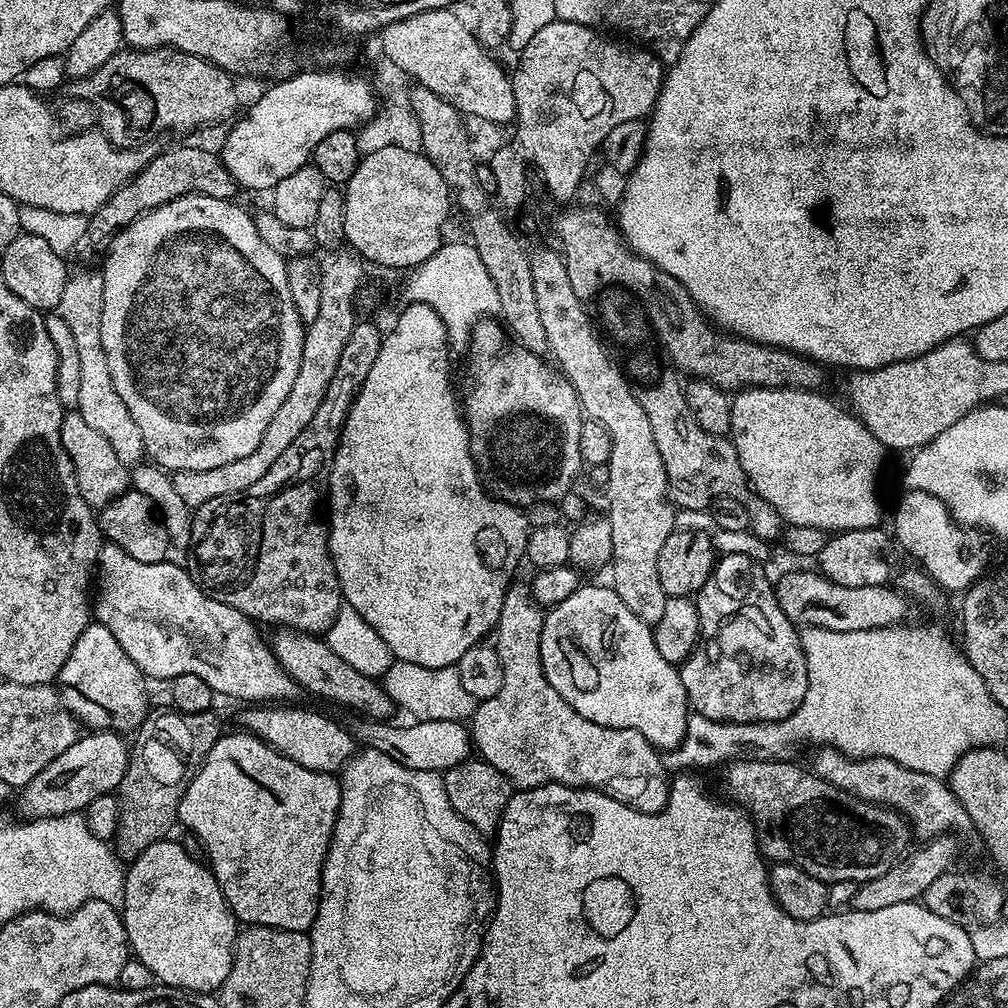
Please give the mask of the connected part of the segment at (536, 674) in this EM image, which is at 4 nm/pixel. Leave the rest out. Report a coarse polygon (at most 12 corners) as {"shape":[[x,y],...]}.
{"shape":[[527,583],[494,629],[502,690],[470,717],[517,789],[607,789],[661,812],[669,773],[638,730],[598,726],[546,682]]}

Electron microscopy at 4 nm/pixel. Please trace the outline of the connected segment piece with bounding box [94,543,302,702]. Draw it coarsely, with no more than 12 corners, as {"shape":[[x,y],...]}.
{"shape":[[105,543],[94,616],[153,681],[292,702],[261,629]]}

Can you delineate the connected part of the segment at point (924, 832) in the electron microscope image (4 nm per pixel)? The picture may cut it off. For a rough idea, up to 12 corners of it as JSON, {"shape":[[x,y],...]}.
{"shape":[[820,746],[810,770],[895,808],[917,841],[969,827],[941,777]]}

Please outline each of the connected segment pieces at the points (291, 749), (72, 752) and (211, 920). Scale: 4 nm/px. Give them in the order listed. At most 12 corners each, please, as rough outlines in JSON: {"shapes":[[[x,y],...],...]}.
{"shapes":[[[248,706],[239,727],[315,772],[339,773],[358,744],[320,712]],[[92,730],[19,793],[21,817],[83,813],[113,795],[129,741]],[[172,839],[127,865],[128,946],[161,985],[212,994],[238,921]]]}

